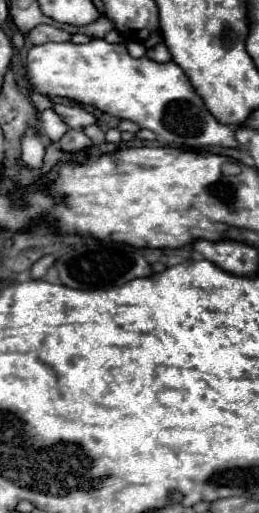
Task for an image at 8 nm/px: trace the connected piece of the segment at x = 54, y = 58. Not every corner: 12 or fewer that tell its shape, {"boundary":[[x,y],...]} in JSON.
{"boundary":[[45,43],[33,89],[171,145],[237,147],[183,69],[123,43]]}

